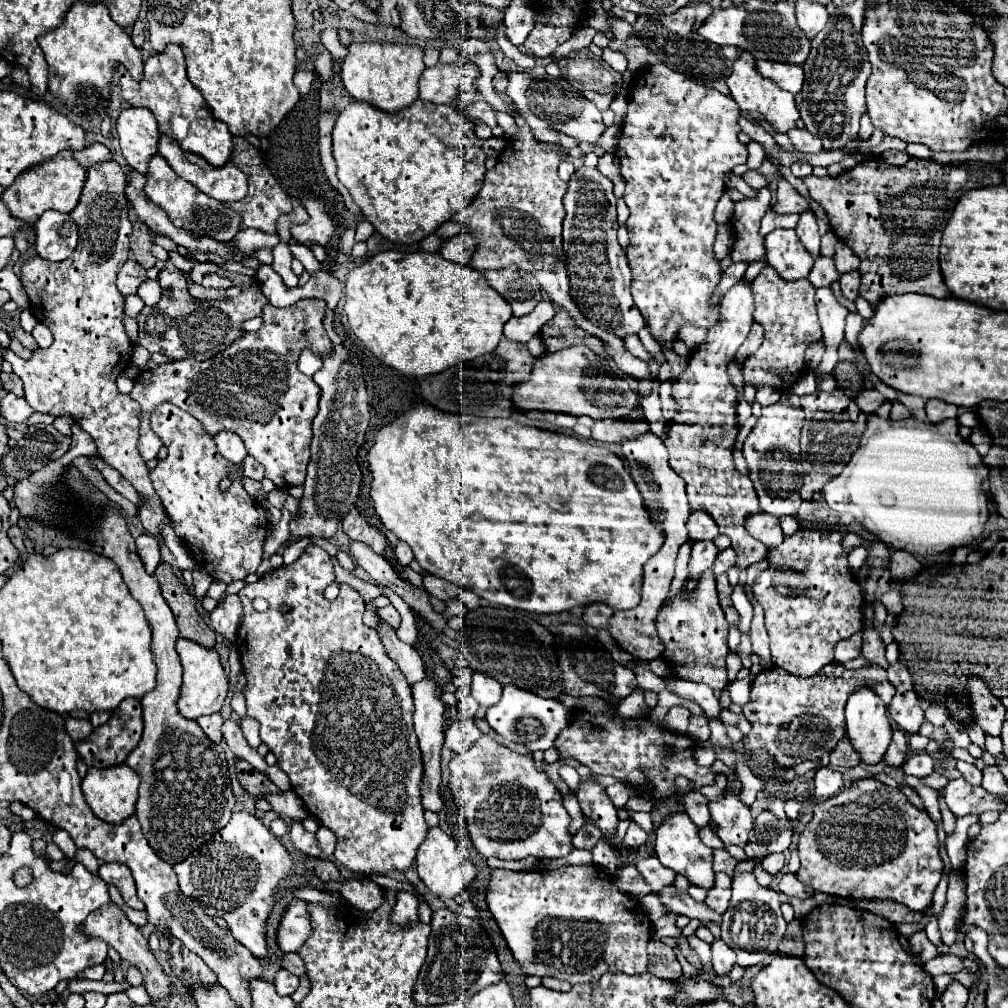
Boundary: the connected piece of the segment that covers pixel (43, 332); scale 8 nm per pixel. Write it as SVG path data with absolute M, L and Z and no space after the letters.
M37 323L31 333L33 333L35 341L39 343L39 347L49 347L49 345L53 343L53 333L51 333L51 329L49 329L47 325L43 325L43 323Z

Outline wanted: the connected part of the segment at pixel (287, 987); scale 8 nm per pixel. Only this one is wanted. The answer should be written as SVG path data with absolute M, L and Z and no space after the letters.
M281 969L277 975L275 975L275 989L279 995L293 995L299 987L299 977L289 973L287 969Z

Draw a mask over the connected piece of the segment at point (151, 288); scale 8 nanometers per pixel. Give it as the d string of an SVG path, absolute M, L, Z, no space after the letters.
M147 279L143 285L139 285L137 295L145 301L145 305L155 305L161 299L161 285L157 281Z

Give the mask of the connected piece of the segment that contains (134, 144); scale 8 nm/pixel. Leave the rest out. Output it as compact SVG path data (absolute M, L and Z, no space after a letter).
M127 107L121 111L115 129L129 167L147 173L147 163L157 153L159 139L159 127L151 111L145 107Z

